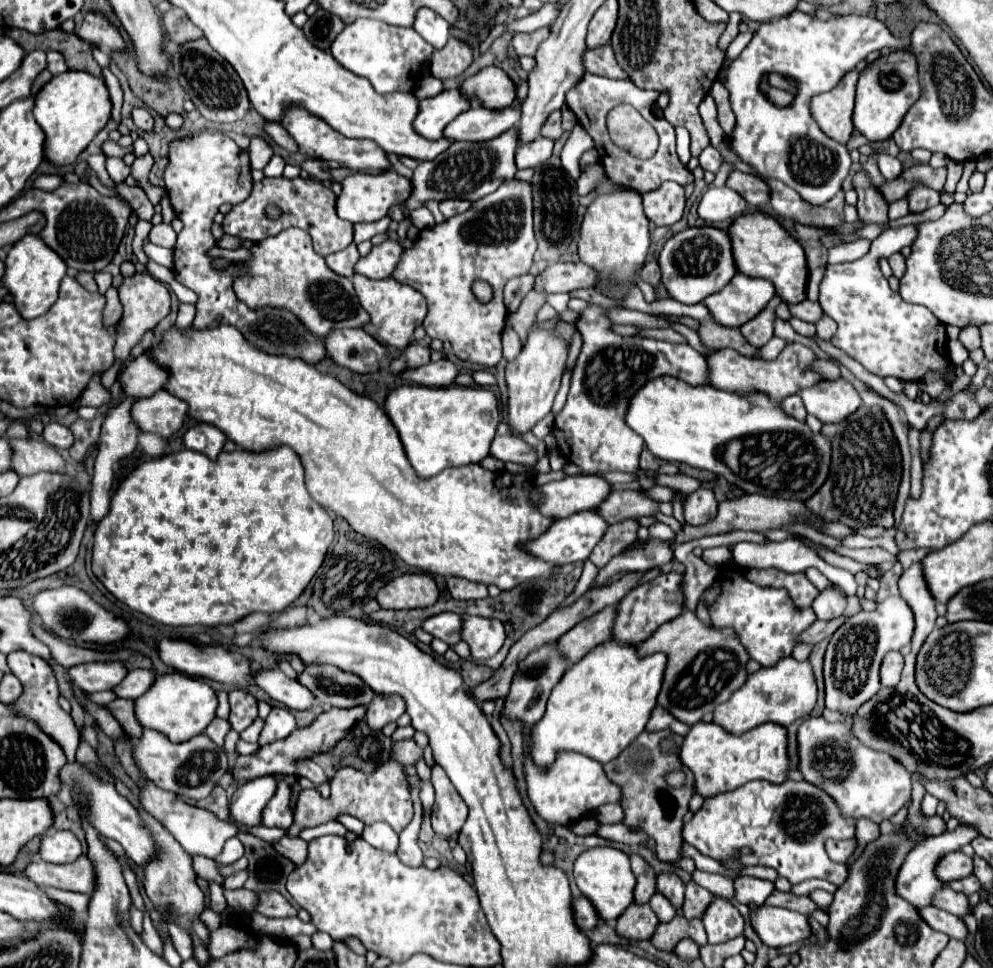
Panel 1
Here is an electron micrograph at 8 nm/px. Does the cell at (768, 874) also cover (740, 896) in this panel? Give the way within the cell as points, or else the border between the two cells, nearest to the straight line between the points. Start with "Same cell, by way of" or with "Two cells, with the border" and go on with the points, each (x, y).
Two cells, with the border (736, 876), (752, 876), (755, 878), (768, 880), (769, 882), (773, 883)

